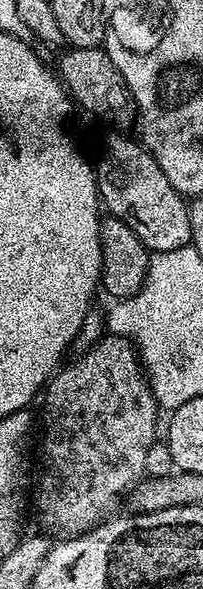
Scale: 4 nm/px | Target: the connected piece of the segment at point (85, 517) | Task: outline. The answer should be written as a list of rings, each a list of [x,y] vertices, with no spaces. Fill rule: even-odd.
[[[113,334],[103,335],[102,339],[98,341],[98,343],[93,344],[88,349],[85,349],[81,353],[82,357],[79,360],[74,360],[70,365],[65,368],[65,366],[59,367],[57,371],[55,371],[54,375],[50,377],[45,389],[44,389],[44,397],[46,396],[46,405],[42,408],[42,420],[40,416],[40,432],[42,428],[42,477],[38,480],[38,512],[42,515],[42,520],[46,523],[45,531],[47,533],[55,532],[58,538],[71,538],[74,536],[80,536],[83,532],[89,532],[91,528],[103,523],[111,515],[110,507],[113,506],[114,503],[117,502],[118,499],[123,499],[124,494],[129,493],[130,489],[134,487],[135,484],[138,483],[139,480],[143,479],[147,475],[145,470],[145,458],[147,457],[148,448],[152,447],[154,442],[156,441],[156,435],[154,435],[154,431],[158,428],[158,415],[160,415],[160,409],[158,407],[158,403],[154,400],[154,395],[152,394],[152,390],[150,389],[150,385],[146,378],[146,373],[138,359],[138,349],[134,347],[133,344],[130,343],[129,340],[125,340],[122,336],[115,336]]]

